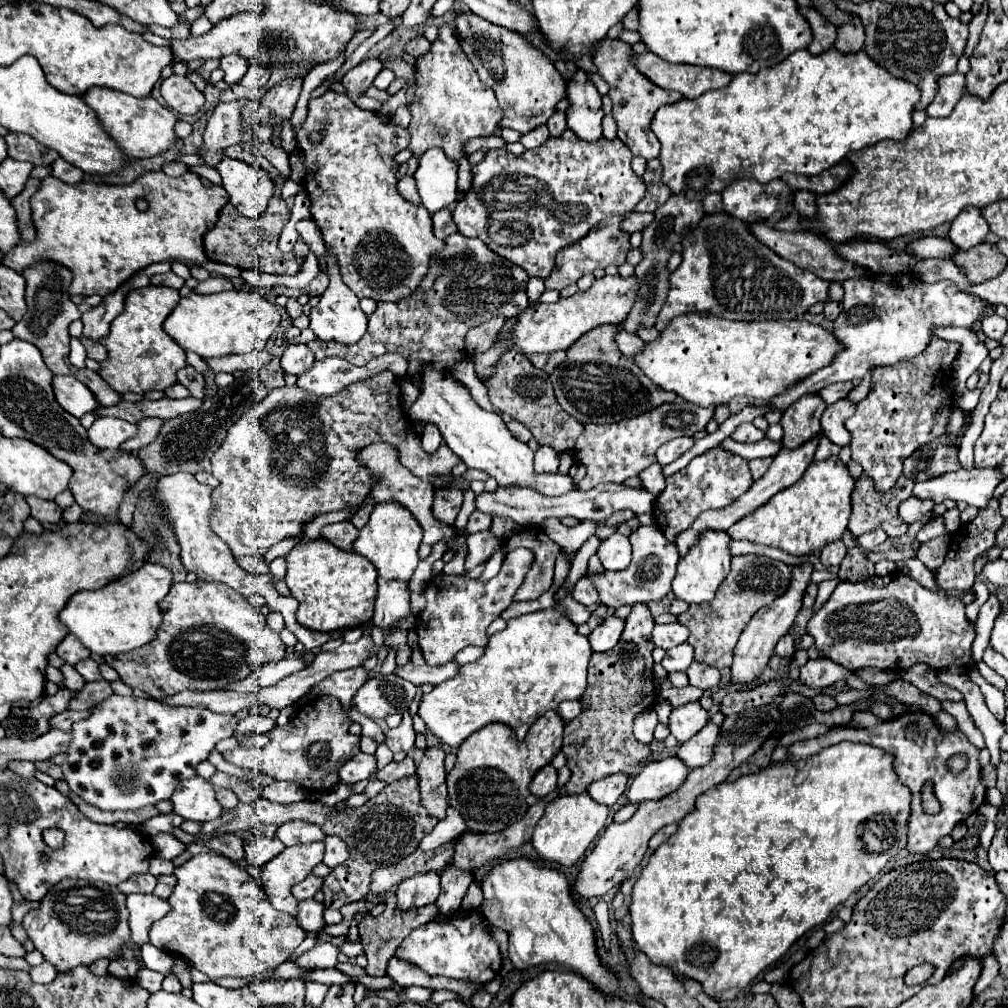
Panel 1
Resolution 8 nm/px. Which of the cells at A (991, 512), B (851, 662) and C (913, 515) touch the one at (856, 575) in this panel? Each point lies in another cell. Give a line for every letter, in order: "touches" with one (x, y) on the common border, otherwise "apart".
A: apart
B: touches (858, 581)
C: apart

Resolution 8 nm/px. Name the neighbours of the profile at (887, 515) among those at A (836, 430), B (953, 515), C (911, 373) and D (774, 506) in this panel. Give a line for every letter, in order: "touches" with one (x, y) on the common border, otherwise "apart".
A: apart
B: apart
C: touches (875, 488)
D: touches (850, 505)

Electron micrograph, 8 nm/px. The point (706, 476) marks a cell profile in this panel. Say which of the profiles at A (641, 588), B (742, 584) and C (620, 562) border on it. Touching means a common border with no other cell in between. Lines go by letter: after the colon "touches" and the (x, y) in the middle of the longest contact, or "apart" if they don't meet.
A: touches (664, 533)
B: apart
C: apart

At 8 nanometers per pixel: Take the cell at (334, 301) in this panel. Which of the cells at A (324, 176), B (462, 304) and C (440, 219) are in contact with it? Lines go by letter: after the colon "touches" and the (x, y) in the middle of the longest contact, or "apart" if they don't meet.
A: touches (340, 271)
B: touches (346, 343)
C: apart

